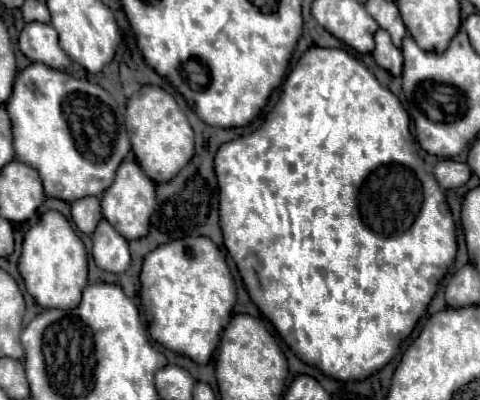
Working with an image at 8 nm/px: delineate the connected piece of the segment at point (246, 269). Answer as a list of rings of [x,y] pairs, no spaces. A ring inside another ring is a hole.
[[[311,46],[287,76],[287,92],[283,84],[281,98],[269,112],[265,124],[247,138],[237,138],[219,146],[215,154],[215,174],[219,182],[219,224],[225,248],[233,256],[251,300],[261,308],[264,318],[272,323],[301,362],[317,366],[323,374],[341,382],[365,380],[391,362],[401,342],[411,335],[415,324],[425,314],[427,304],[435,296],[457,254],[453,216],[435,176],[425,170],[425,164],[417,154],[417,144],[409,132],[409,114],[399,98],[389,88],[381,86],[371,70],[349,52],[341,48]]]

